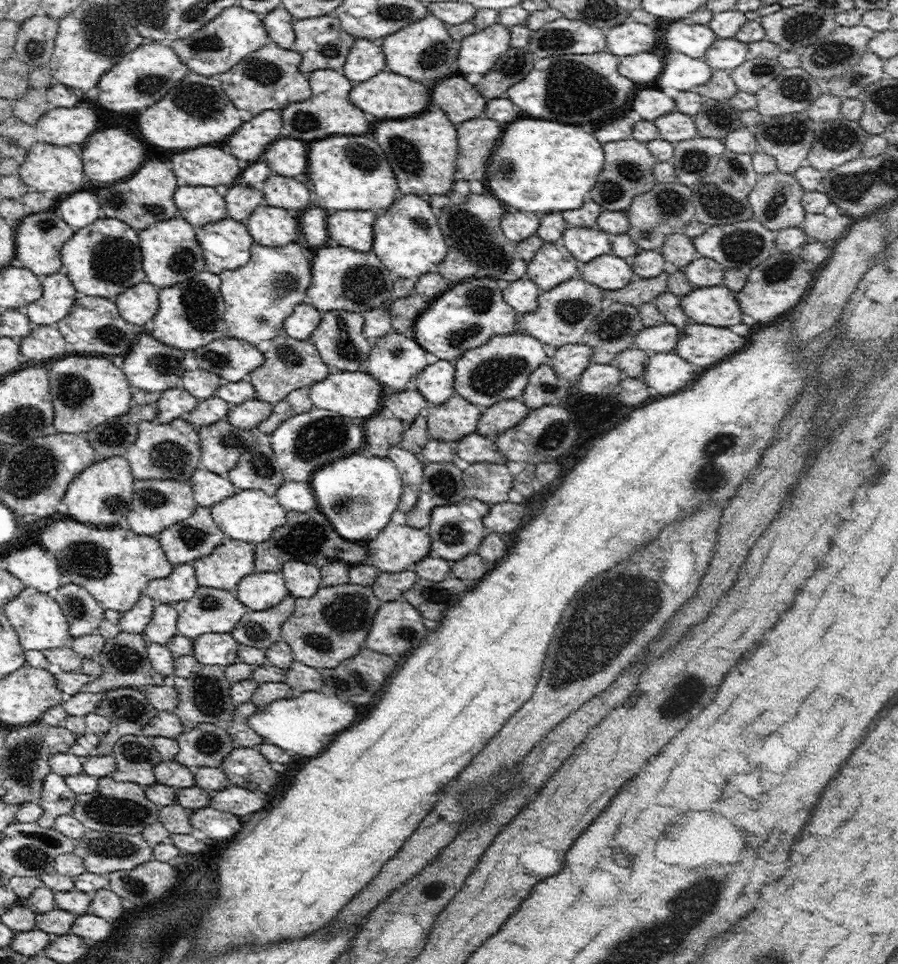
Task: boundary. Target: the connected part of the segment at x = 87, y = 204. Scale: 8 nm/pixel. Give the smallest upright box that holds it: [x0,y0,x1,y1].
[58,192,103,233]

